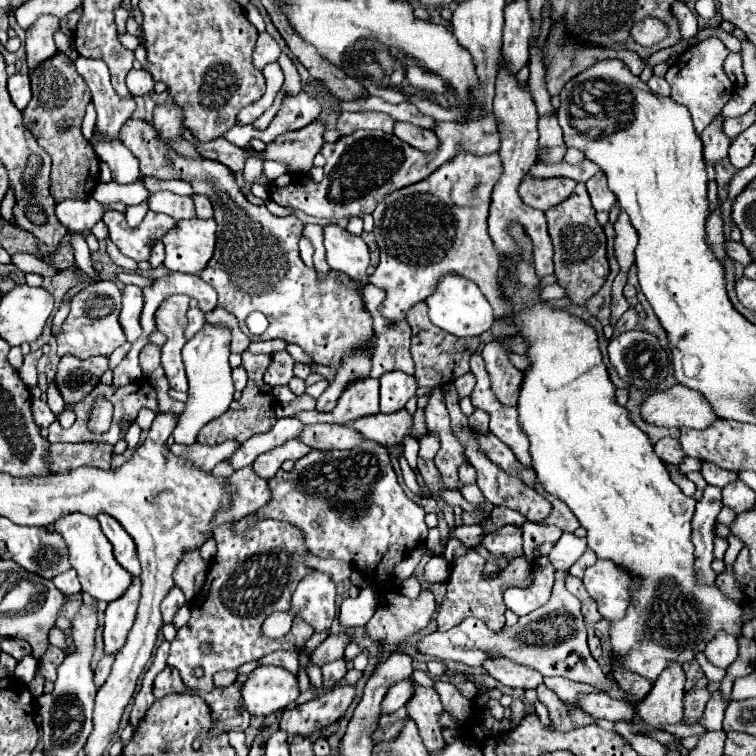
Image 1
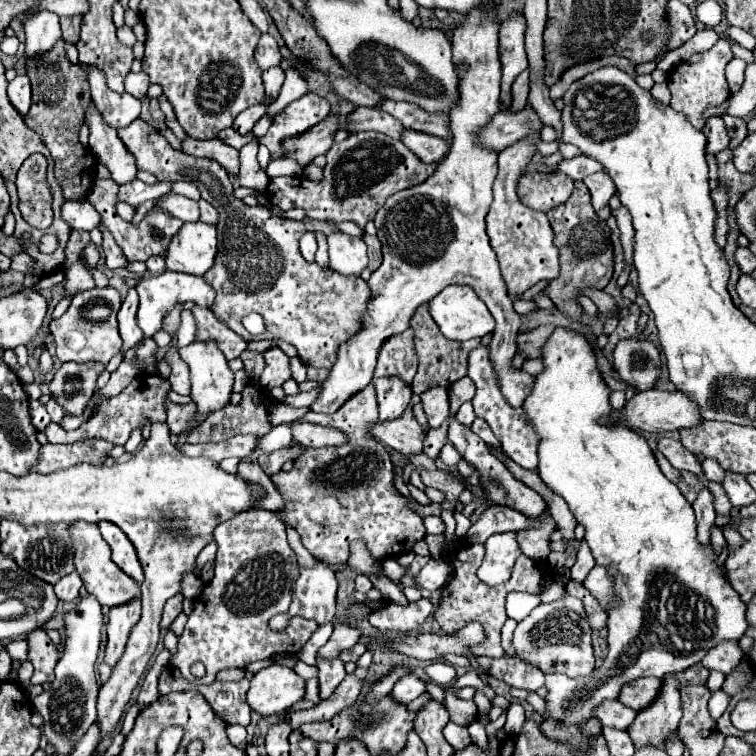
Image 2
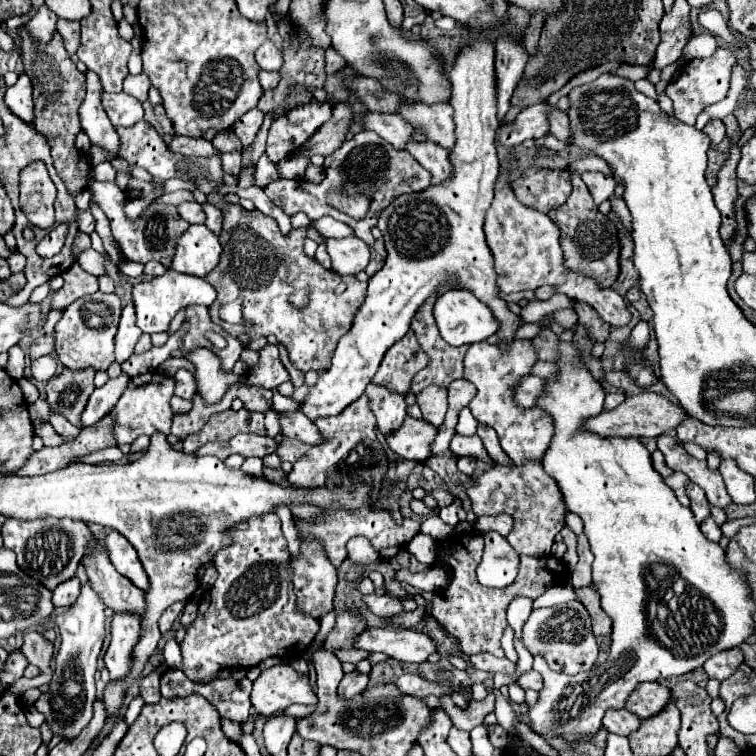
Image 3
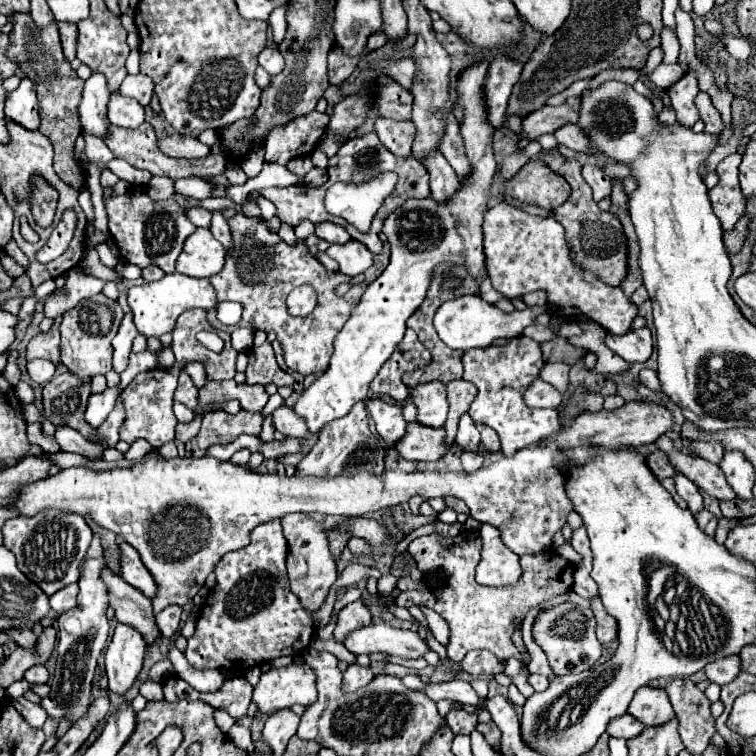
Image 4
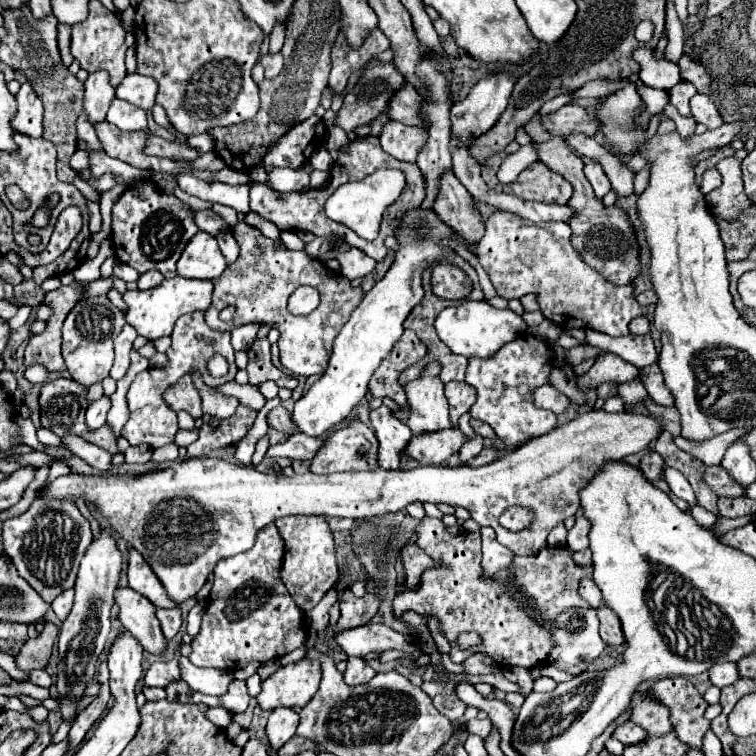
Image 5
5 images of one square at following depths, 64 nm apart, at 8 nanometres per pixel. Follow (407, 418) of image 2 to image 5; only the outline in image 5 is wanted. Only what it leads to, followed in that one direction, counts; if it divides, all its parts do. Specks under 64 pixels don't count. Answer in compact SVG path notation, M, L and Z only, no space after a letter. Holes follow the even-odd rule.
M456 428L412 436L410 444L406 446L406 454L422 464L442 464L452 454L456 454L462 444L466 444L466 436Z

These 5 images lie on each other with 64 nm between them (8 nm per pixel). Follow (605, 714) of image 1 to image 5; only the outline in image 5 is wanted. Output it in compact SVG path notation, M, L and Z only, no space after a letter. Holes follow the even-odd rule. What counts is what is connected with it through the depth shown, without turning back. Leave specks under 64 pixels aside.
M628 720L628 722L624 722L620 728L616 728L616 732L614 732L614 738L616 740L620 740L624 746L634 746L634 744L640 744L642 740L646 740L646 732L638 726L638 724L634 724L632 720Z

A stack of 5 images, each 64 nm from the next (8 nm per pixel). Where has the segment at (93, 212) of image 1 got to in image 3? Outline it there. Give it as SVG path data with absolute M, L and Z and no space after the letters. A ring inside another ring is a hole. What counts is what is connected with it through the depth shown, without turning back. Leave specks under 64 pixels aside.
M78 210L78 224L80 224L80 232L86 232L86 234L94 232L94 218L92 218L90 210L88 212Z

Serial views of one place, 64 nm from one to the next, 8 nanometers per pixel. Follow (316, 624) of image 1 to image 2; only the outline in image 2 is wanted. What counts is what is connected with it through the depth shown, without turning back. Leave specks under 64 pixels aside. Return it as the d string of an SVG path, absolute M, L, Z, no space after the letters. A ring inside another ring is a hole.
M318 560L318 564L312 568L300 568L290 608L294 614L326 624L336 614L336 588L338 582L334 570Z

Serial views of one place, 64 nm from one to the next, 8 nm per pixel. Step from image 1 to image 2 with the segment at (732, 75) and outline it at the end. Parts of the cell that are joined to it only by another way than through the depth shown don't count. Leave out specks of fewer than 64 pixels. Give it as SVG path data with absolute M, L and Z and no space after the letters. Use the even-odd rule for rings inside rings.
M734 58L726 66L726 78L728 78L728 86L730 86L730 96L734 96L734 92L738 92L738 88L742 88L744 70L746 70L746 62L740 60L740 58Z

